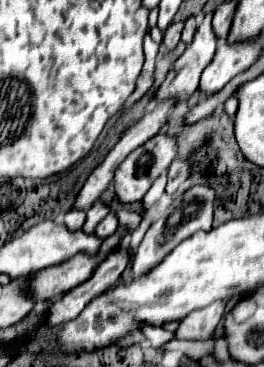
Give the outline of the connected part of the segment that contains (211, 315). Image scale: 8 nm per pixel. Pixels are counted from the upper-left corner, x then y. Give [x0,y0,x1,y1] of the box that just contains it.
[176,303,224,339]

